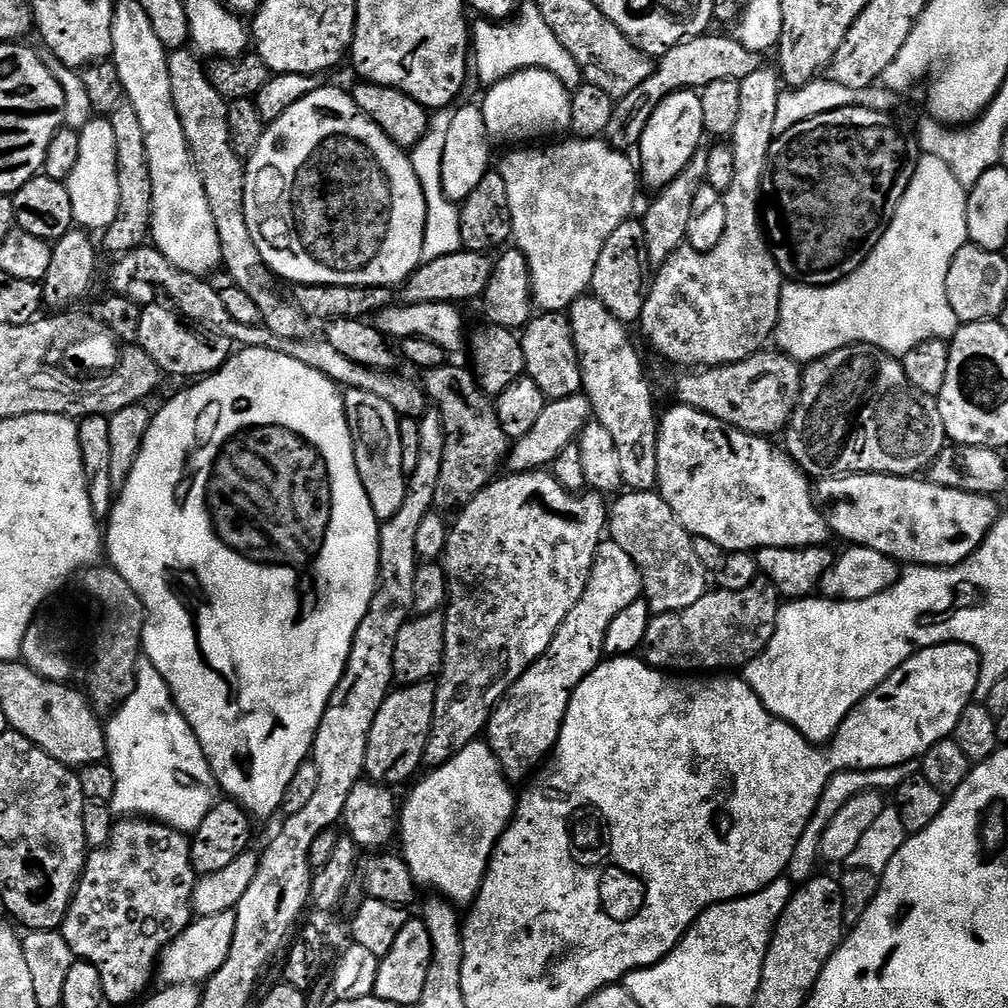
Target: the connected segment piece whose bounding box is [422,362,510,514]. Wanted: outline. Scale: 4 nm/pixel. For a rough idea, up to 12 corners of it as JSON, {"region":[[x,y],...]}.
{"region":[[466,367],[423,369],[446,426],[435,507],[459,513],[510,441]]}

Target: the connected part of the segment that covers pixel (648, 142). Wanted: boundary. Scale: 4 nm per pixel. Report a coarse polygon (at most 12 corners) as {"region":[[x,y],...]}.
{"region":[[699,91],[654,110],[638,168],[665,188],[706,140]]}

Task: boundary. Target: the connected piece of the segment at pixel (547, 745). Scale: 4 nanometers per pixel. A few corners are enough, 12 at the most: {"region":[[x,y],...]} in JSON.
{"region":[[601,539],[582,598],[488,717],[509,782],[555,749],[642,574]]}

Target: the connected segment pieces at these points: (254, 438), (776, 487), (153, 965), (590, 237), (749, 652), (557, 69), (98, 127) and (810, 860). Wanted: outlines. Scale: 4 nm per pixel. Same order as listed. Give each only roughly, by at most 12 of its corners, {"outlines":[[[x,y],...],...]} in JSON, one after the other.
{"outlines":[[[240,348],[106,520],[219,791],[281,811],[380,573],[344,397]],[[697,408],[658,420],[660,497],[727,553],[830,529],[787,451]],[[113,823],[62,931],[109,1005],[194,919],[189,837]],[[607,139],[508,150],[532,303],[591,289],[633,215],[638,168]],[[767,580],[653,615],[645,664],[743,670],[774,638]],[[532,2],[511,23],[470,28],[484,86],[541,68],[569,90],[582,83]],[[111,119],[79,129],[66,181],[74,221],[103,230],[118,214]],[[917,761],[846,770],[822,790],[787,879],[799,886],[817,875],[830,818],[865,790],[895,790],[917,775]]]}

